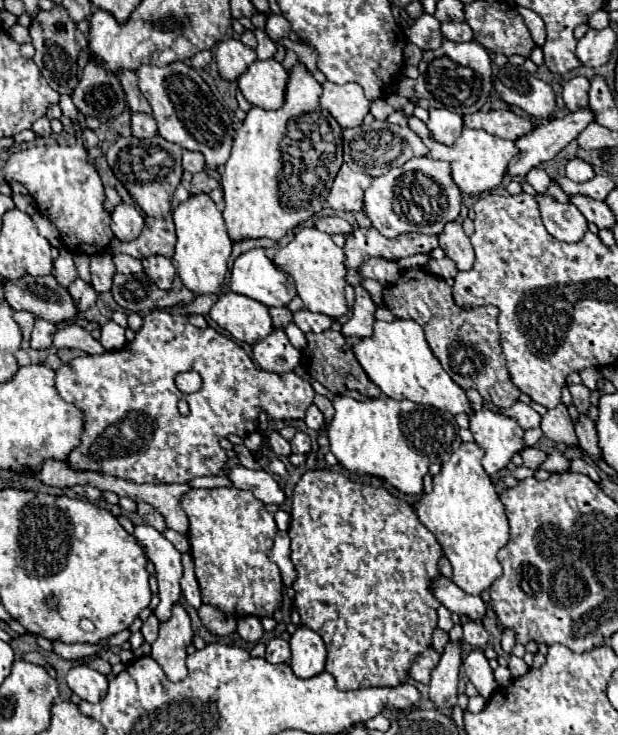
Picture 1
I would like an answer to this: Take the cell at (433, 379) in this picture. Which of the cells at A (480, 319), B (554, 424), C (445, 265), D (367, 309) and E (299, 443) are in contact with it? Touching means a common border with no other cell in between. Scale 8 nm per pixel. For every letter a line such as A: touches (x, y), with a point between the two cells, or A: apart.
A: touches (432, 351)
B: apart
C: apart
D: touches (372, 331)
E: apart

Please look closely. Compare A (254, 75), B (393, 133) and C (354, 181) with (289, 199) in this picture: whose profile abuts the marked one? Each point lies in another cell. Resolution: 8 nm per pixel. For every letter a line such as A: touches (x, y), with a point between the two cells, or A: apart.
A: touches (284, 99)
B: touches (342, 146)
C: touches (332, 184)

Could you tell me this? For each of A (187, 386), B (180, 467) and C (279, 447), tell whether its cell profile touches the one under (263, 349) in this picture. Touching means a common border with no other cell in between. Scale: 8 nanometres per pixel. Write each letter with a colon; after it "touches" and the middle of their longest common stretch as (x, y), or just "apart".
A: apart
B: touches (268, 370)
C: apart

